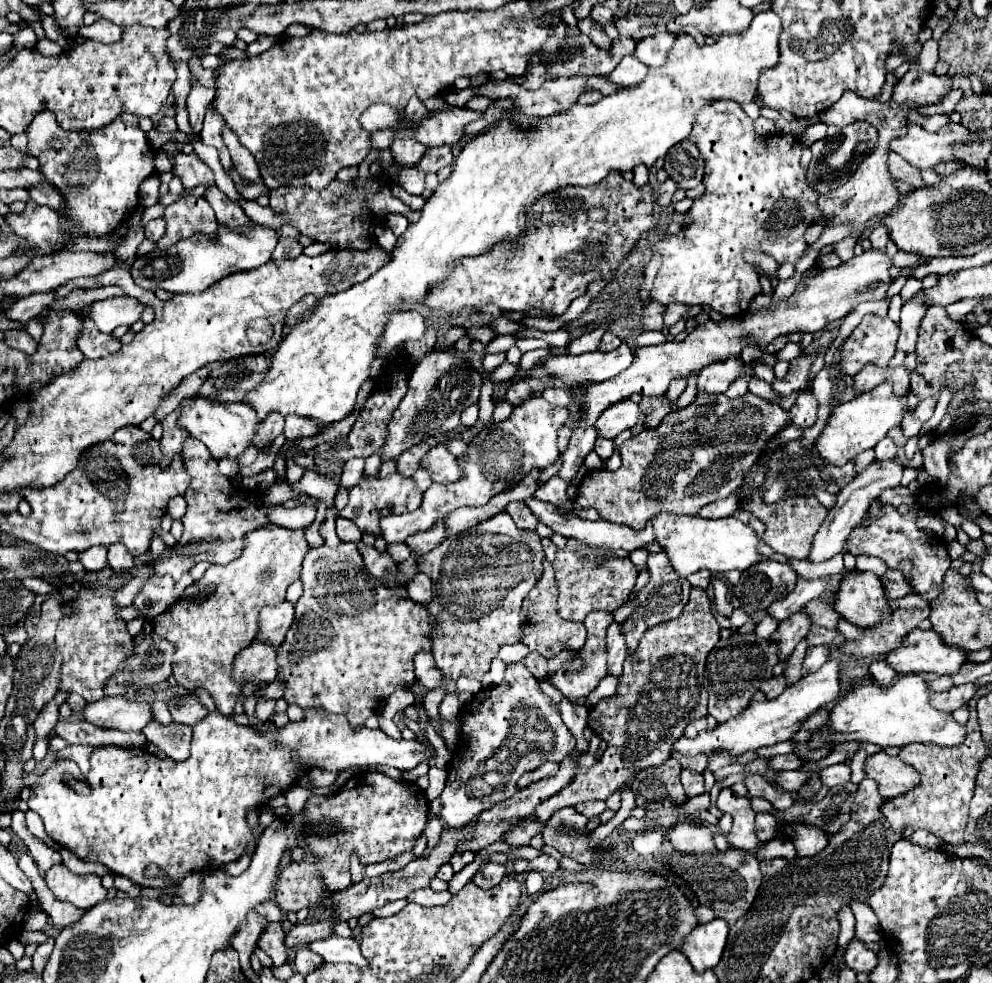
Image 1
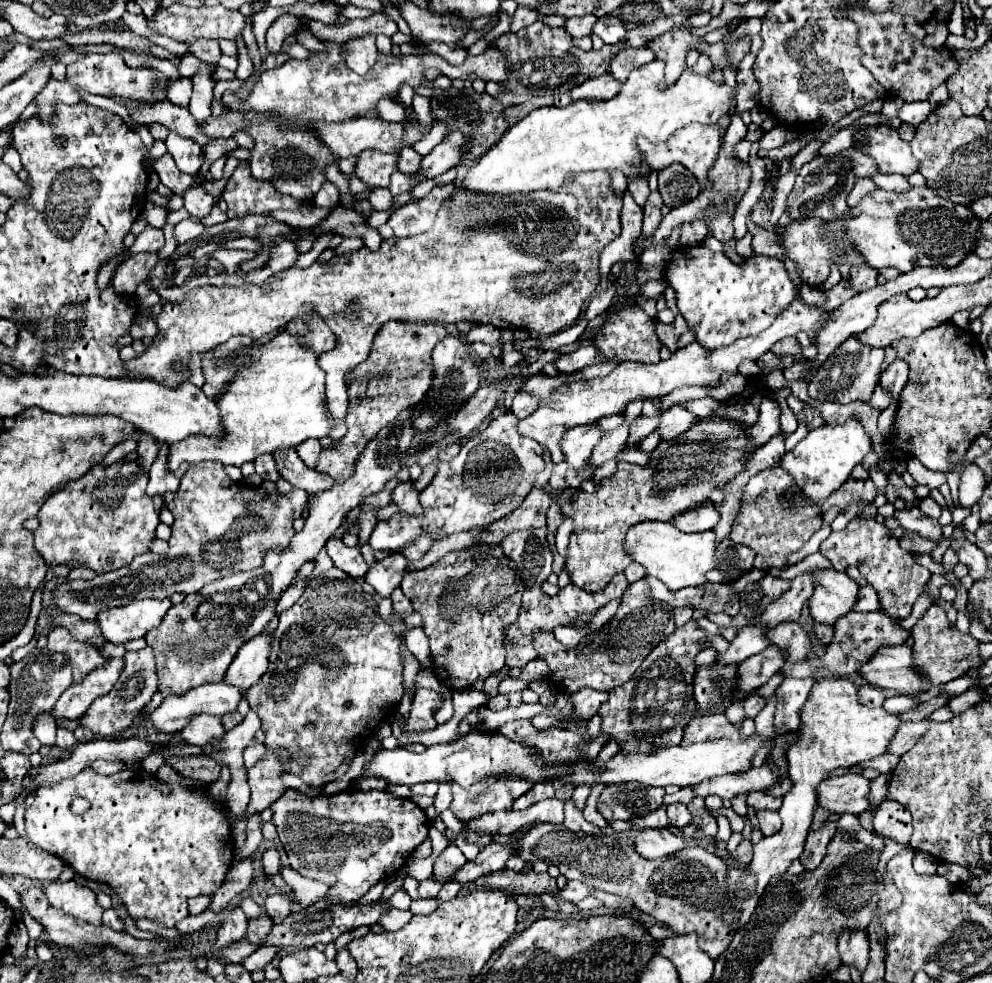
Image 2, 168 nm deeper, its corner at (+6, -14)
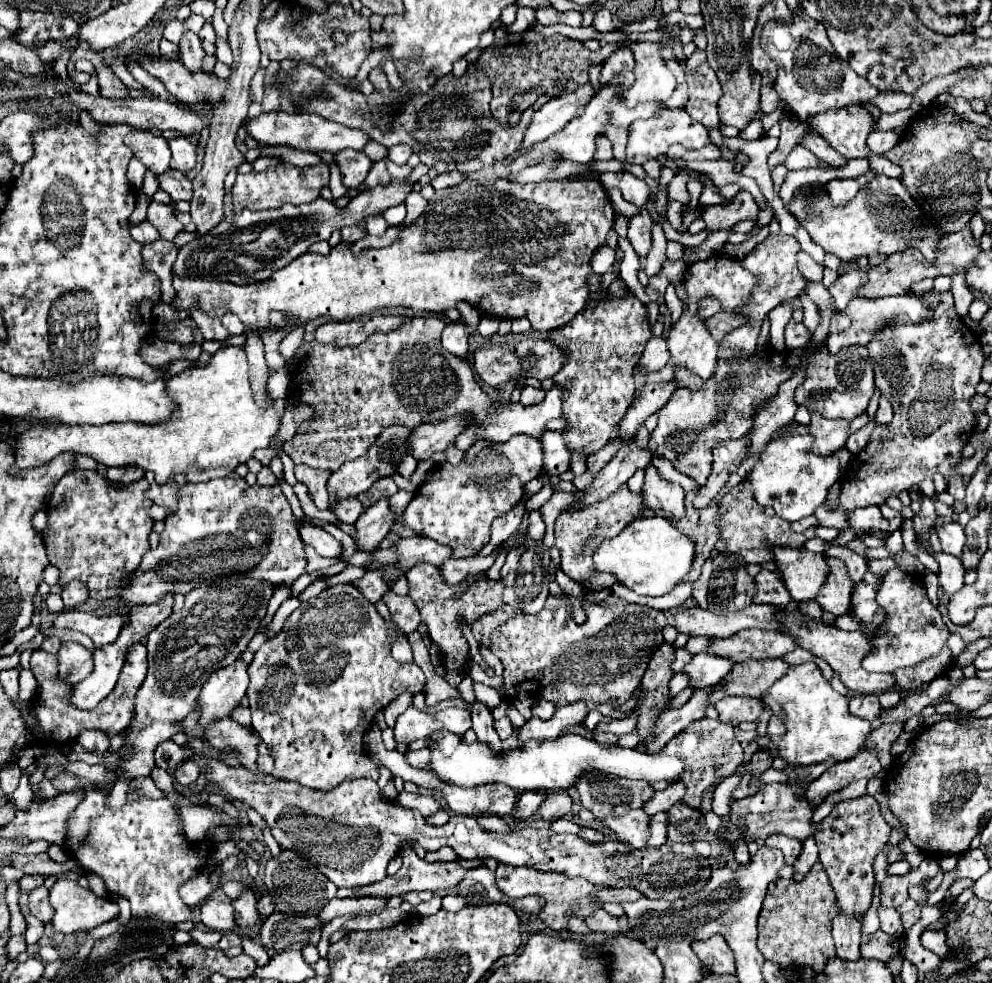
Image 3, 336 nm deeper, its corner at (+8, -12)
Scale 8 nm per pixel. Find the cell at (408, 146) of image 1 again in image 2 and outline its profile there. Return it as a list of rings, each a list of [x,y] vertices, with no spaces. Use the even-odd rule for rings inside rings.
[[[363,151],[357,155],[355,175],[369,187],[389,187],[389,177],[397,169],[397,153],[385,155],[381,151]]]

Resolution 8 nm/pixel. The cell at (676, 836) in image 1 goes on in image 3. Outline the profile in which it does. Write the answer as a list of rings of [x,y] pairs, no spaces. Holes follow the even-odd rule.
[[[635,811],[627,813],[623,817],[609,817],[603,821],[621,841],[633,845],[635,849],[647,849],[647,841],[651,837],[651,827],[649,827],[649,815],[645,811]]]

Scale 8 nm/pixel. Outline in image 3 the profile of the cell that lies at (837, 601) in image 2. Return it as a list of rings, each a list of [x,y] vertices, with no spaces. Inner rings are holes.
[[[779,549],[773,559],[795,601],[815,601],[829,577],[827,557],[807,549]]]

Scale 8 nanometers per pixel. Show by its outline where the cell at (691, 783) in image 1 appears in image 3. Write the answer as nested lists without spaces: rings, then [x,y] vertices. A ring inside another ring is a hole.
[[[665,811],[651,817],[651,847],[657,847],[667,841],[667,829],[669,829],[669,817]]]

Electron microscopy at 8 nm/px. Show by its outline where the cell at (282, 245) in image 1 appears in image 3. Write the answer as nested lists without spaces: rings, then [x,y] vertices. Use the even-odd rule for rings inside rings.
[[[377,161],[373,165],[373,169],[371,169],[365,183],[367,183],[367,187],[375,187],[375,185],[387,185],[389,181],[391,181],[391,177],[389,177],[389,173],[385,169],[385,161]]]

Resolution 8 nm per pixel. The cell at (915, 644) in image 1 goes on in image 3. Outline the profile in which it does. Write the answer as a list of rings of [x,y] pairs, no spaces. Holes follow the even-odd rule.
[[[783,611],[783,621],[787,621],[787,625],[791,625],[791,633],[793,637],[799,637],[799,645],[803,649],[809,649],[813,655],[817,657],[823,657],[839,675],[841,675],[841,681],[847,689],[855,691],[855,693],[885,693],[893,687],[897,687],[897,681],[891,673],[869,673],[863,669],[861,661],[865,655],[869,655],[873,651],[873,645],[871,645],[871,639],[859,631],[855,633],[849,633],[849,631],[841,631],[837,627],[831,627],[823,621],[815,621],[811,617],[805,617],[801,613],[789,613],[789,611]]]

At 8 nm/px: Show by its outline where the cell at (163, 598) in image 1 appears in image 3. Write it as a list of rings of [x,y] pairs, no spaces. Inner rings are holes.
[[[75,609],[75,611],[59,613],[53,625],[59,629],[81,631],[93,639],[95,647],[103,647],[119,637],[119,631],[129,619],[131,619],[129,613],[111,613],[105,617],[97,617],[95,613],[83,613]]]

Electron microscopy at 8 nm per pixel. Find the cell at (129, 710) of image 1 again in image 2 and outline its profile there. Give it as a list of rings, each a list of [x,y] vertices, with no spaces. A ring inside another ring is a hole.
[[[207,683],[181,697],[167,697],[161,707],[153,711],[149,723],[165,733],[179,733],[195,715],[225,715],[235,711],[241,697],[241,691],[231,685]]]

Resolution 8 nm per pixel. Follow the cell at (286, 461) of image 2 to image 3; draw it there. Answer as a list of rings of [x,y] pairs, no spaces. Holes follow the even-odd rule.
[[[295,465],[295,477],[303,485],[307,485],[307,489],[309,489],[315,505],[319,509],[325,509],[327,507],[327,489],[325,489],[325,483],[327,483],[329,471],[311,469],[307,465]]]

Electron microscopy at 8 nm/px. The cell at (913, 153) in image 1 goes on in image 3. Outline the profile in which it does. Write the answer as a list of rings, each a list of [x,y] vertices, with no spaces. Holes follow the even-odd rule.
[[[851,105],[851,109],[831,109],[831,113],[813,117],[809,125],[847,159],[871,155],[867,137],[873,131],[875,121],[861,105]]]

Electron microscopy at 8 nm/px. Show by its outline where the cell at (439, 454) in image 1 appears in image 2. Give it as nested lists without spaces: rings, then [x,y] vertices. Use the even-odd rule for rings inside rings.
[[[401,483],[393,489],[391,493],[391,503],[399,507],[401,513],[421,513],[421,503],[419,503],[419,493],[411,487],[411,483]]]

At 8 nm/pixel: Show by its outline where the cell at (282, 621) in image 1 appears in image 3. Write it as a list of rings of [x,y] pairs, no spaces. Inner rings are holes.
[[[243,659],[235,661],[235,665],[223,667],[215,671],[201,689],[199,701],[203,701],[203,717],[199,719],[201,725],[207,721],[227,717],[233,707],[241,703],[249,687],[249,673]]]

